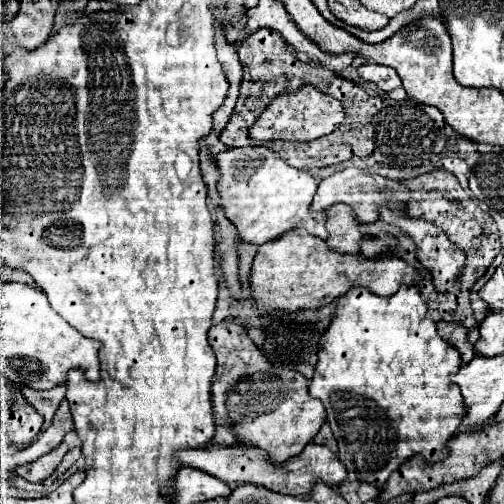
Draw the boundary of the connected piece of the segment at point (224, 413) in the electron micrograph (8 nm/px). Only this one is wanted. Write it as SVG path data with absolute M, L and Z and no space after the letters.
M226 319L226 321L220 321L220 323L212 325L208 333L210 333L210 345L212 345L212 349L216 353L216 359L218 359L216 373L214 373L214 383L212 383L212 407L214 407L214 423L216 423L216 433L214 433L212 443L216 443L216 445L238 445L240 439L234 431L234 425L228 419L228 409L226 409L228 393L236 387L236 383L240 379L246 379L246 377L250 377L254 373L260 373L260 371L268 371L270 363L260 353L260 349L252 343L246 329L238 323L234 323L232 319Z

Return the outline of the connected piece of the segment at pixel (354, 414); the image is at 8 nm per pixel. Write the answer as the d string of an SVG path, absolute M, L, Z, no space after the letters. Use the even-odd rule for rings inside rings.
M402 285L398 289L398 293L395 293L391 297L380 297L378 295L372 295L368 289L363 287L354 287L348 291L345 295L338 299L338 307L336 307L336 317L332 319L330 327L326 329L322 341L320 341L320 351L318 351L318 365L314 369L314 377L310 381L310 395L320 399L326 407L326 413L328 413L328 425L332 427L332 433L338 441L338 457L340 461L344 463L348 475L350 475L350 481L366 481L366 483L372 483L374 487L382 489L390 477L392 471L396 471L406 459L410 459L412 455L416 453L422 453L426 459L444 459L448 452L448 441L458 433L458 427L464 419L464 403L462 403L462 395L460 395L460 389L450 381L450 375L454 375L458 369L460 369L460 353L450 345L450 343L444 343L436 331L436 323L428 317L428 307L426 303L422 301L420 297L420 291L416 287L408 287L408 285Z

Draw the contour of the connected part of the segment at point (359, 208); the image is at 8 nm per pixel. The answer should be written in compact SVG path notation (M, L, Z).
M348 167L348 169L338 171L338 173L334 173L334 175L320 181L318 191L314 195L312 209L320 211L320 209L328 209L332 203L348 203L362 223L372 223L380 217L382 207L402 211L402 209L406 209L408 201L410 201L410 191L404 185L404 181L394 181L390 177L384 177L384 175L376 175L368 169Z

